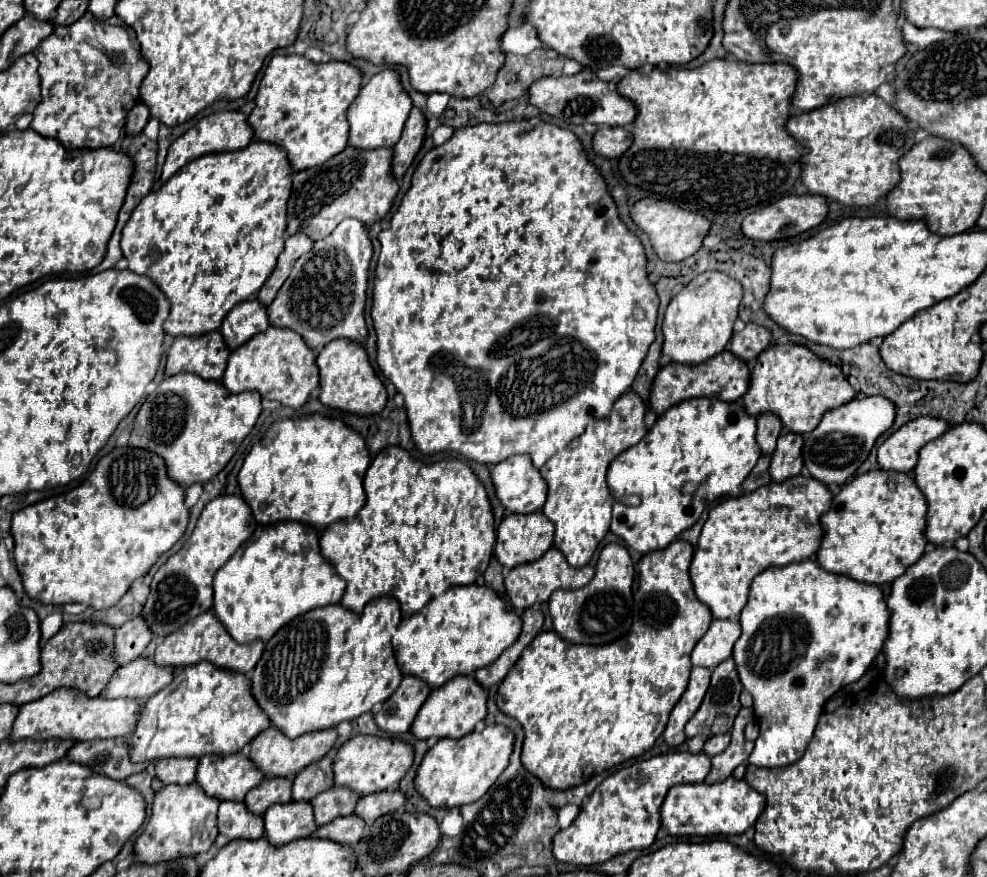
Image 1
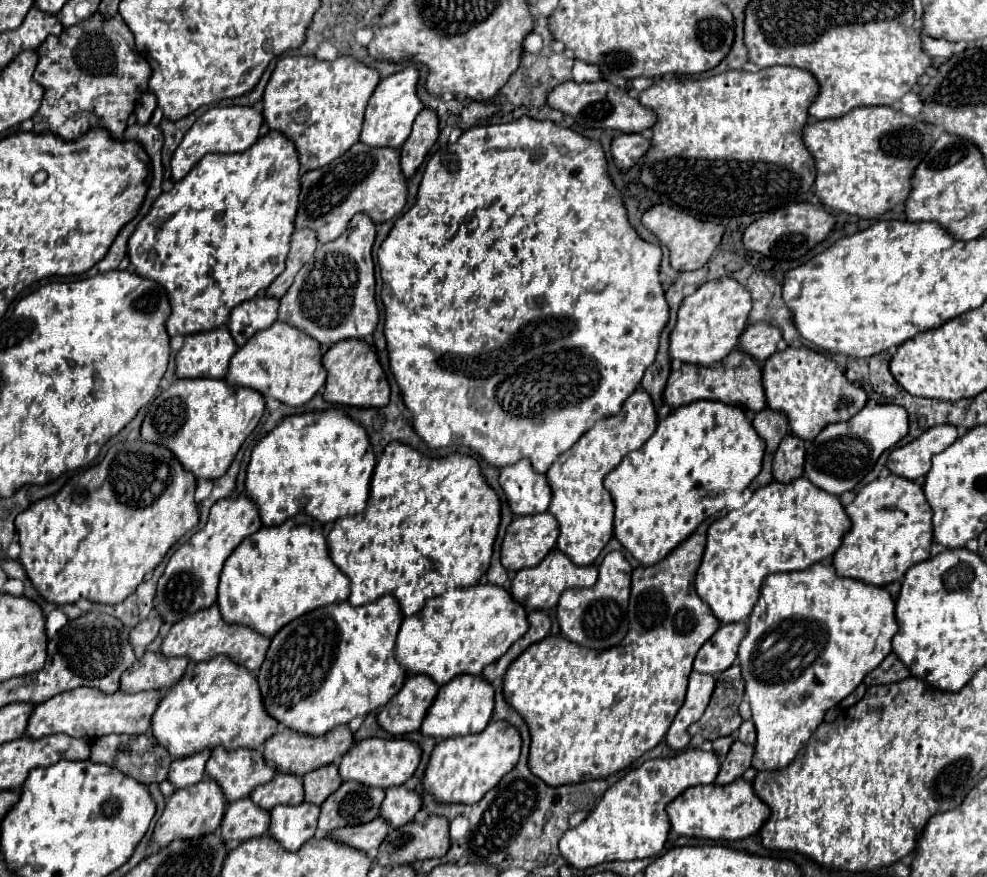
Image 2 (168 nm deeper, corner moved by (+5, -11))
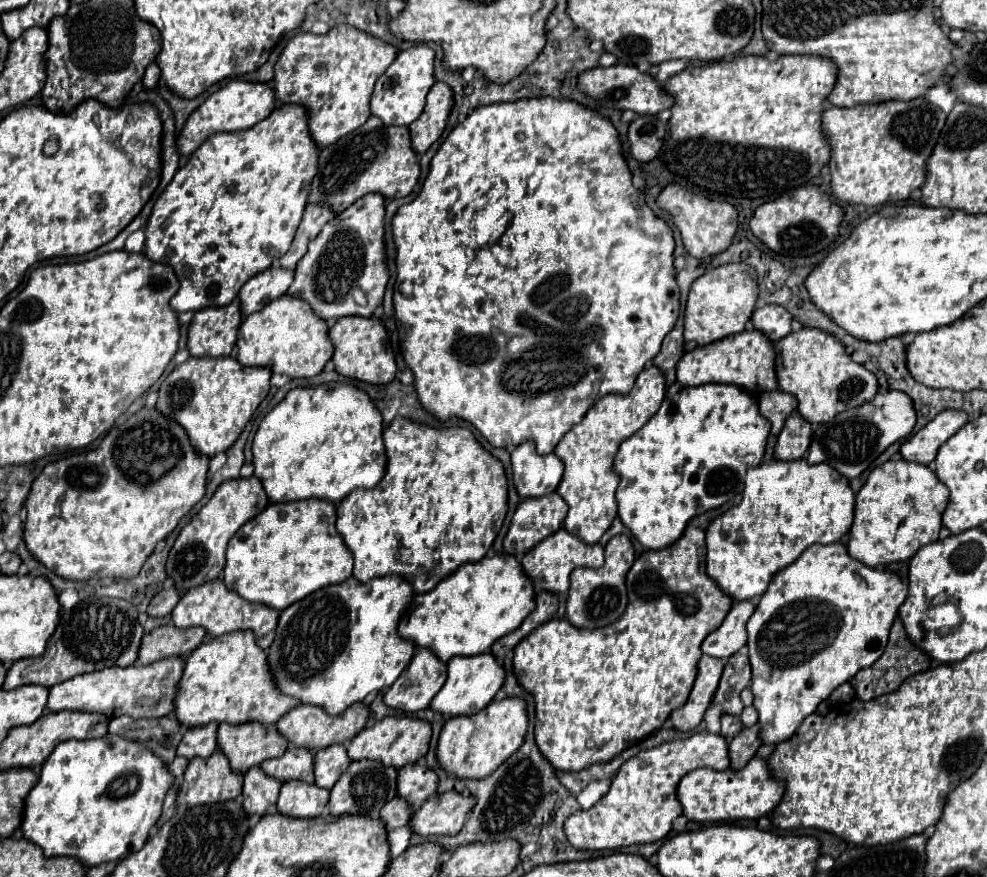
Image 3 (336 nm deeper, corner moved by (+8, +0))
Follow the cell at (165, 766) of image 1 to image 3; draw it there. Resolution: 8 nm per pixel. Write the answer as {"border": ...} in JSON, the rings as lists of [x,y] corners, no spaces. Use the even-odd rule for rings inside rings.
{"border":[[[217,722],[209,726],[187,730],[177,748],[177,756],[183,756],[187,760],[193,760],[197,756],[207,758],[215,750],[217,750]]]}

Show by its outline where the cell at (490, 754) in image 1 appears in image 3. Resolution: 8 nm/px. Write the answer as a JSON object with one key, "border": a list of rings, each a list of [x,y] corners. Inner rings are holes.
{"border":[[[503,698],[499,702],[491,702],[485,710],[473,716],[453,716],[441,728],[437,742],[437,762],[449,778],[487,778],[523,744],[527,724],[527,710],[521,698]]]}

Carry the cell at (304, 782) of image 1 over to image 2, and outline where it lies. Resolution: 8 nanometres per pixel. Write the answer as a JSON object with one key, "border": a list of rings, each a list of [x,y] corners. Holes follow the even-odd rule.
{"border":[[[336,763],[314,769],[304,775],[306,801],[322,805],[328,799],[328,795],[332,795],[340,785],[342,785],[342,779],[340,779]]]}

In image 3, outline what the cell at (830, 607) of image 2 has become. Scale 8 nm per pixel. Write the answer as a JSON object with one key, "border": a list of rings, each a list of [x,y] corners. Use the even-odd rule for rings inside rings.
{"border":[[[841,542],[827,546],[813,544],[797,558],[797,562],[779,570],[747,622],[747,650],[753,670],[751,692],[755,696],[753,706],[759,712],[761,726],[759,740],[769,746],[785,742],[785,738],[791,738],[801,722],[813,714],[839,684],[851,680],[861,668],[877,662],[905,598],[907,586],[897,574],[875,570],[853,560]]]}

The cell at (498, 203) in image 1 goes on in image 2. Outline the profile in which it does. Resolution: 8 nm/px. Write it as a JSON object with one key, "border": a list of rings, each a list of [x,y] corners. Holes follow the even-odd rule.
{"border":[[[520,117],[520,121],[472,127],[464,131],[456,145],[450,145],[446,153],[440,149],[430,157],[418,189],[418,203],[396,219],[390,235],[384,239],[378,251],[384,281],[384,335],[388,341],[390,367],[402,389],[404,403],[412,411],[416,433],[428,447],[448,447],[460,439],[460,445],[476,449],[476,453],[480,453],[494,467],[512,465],[528,457],[538,473],[546,473],[558,455],[572,447],[596,421],[620,413],[626,397],[638,389],[644,371],[654,363],[660,333],[670,319],[670,309],[664,299],[658,271],[660,261],[660,245],[640,239],[636,229],[630,225],[622,195],[614,187],[608,173],[606,155],[600,141],[560,127],[554,121],[538,121],[532,117]],[[476,377],[482,377],[482,403],[478,399]]]}

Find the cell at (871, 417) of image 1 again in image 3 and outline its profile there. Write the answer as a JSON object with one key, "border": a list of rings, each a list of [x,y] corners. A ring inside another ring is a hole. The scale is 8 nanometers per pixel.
{"border":[[[891,390],[887,394],[877,394],[871,402],[853,410],[845,410],[837,414],[831,422],[817,426],[813,430],[807,462],[809,464],[827,462],[841,476],[849,480],[857,478],[887,446],[905,438],[913,430],[913,426],[915,426],[915,410],[907,394],[897,390]]]}

